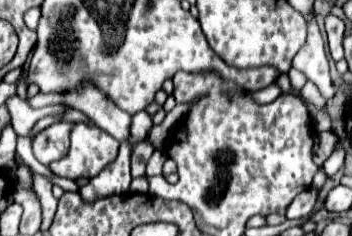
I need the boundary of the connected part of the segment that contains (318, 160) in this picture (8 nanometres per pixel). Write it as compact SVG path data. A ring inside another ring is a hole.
M323 132L315 136L315 150L313 150L313 160L315 164L323 164L327 160L327 156L333 152L335 146L335 136L331 132Z

